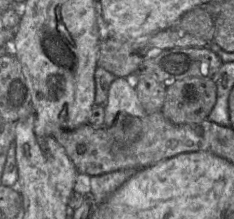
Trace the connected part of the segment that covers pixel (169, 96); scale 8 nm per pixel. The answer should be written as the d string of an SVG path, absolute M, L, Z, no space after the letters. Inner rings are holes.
M187 77L167 87L161 113L175 125L200 123L208 118L216 98L212 78Z

